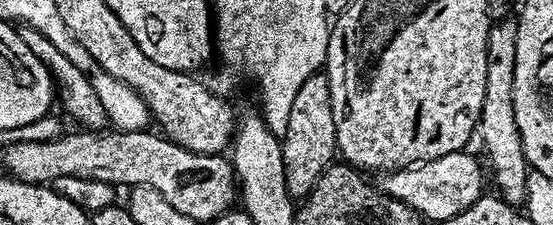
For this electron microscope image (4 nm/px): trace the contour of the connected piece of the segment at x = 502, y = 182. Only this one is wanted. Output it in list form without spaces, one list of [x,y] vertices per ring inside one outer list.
[[[509,17],[493,22],[486,37],[486,97],[478,124],[478,139],[484,142],[484,151],[492,162],[490,179],[496,182],[499,198],[511,207],[519,208],[528,198],[528,158],[520,144],[516,122],[512,120],[512,90],[514,89],[514,57],[518,53],[518,22]]]

